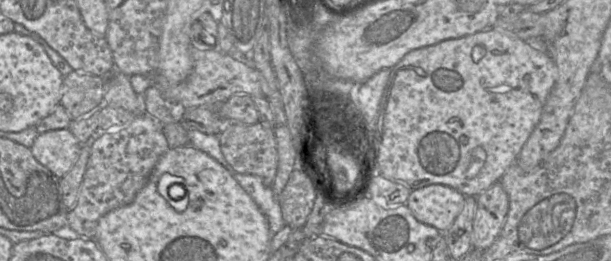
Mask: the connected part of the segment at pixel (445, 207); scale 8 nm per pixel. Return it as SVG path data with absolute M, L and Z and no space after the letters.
M433 184L411 190L406 205L419 222L445 232L462 211L465 198L453 188Z

